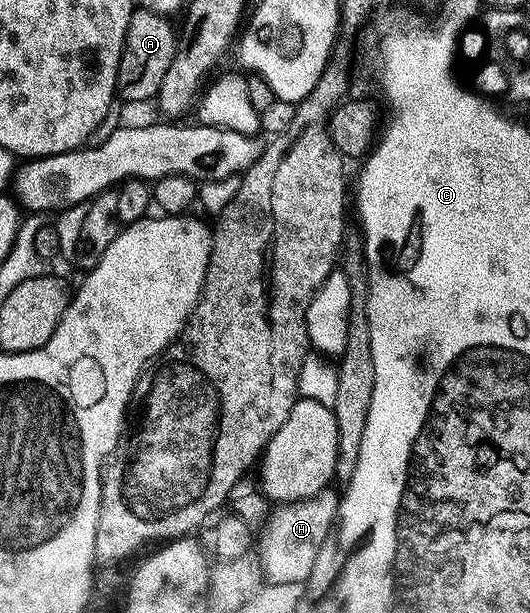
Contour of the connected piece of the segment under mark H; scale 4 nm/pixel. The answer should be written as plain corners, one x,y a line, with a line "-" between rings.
328,488
305,501
284,503
273,508
275,510
265,526
265,544
261,548
261,566
272,585
310,583
338,521
340,497
333,491

